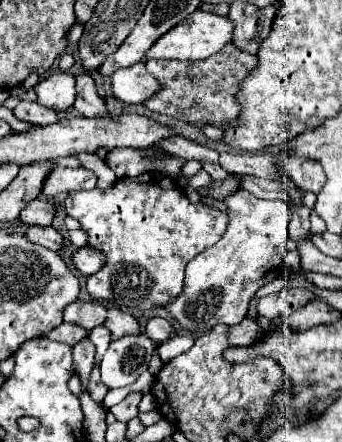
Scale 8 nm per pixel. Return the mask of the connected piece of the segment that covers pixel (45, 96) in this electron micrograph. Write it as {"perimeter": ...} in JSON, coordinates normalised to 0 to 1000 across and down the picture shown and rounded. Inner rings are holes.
{"perimeter":[[[152,165],[140,179],[117,183],[99,206],[111,215],[111,233],[158,251],[193,251],[222,229],[222,179],[205,165]]]}

